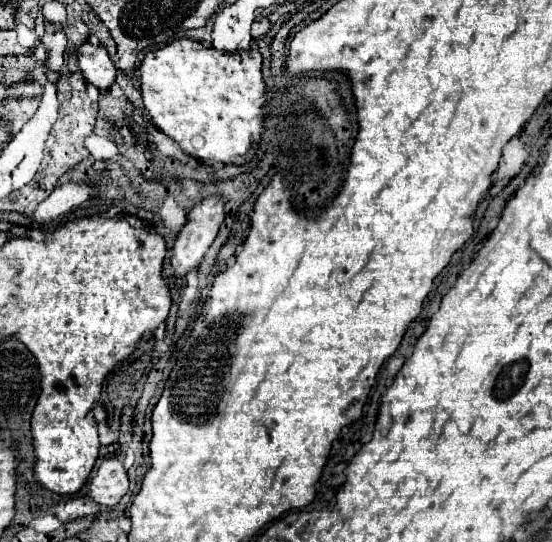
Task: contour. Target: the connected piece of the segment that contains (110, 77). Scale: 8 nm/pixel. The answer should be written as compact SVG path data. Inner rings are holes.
M92 43L80 45L78 47L78 65L82 69L84 79L96 85L100 91L110 89L118 73L104 45L92 45Z

